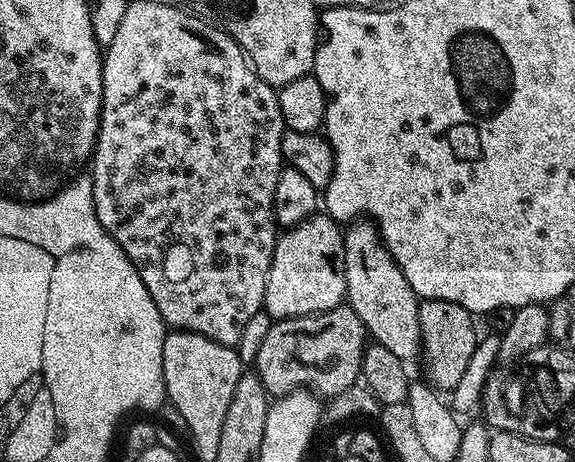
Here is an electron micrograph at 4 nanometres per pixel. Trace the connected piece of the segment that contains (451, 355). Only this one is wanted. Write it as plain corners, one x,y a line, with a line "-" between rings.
445,300
420,301
420,342
423,355
428,355
427,383
437,390
456,390
462,374
466,374
466,366
470,362
470,354
474,354
478,343
476,336
476,324
473,313
468,312
458,302
446,302

